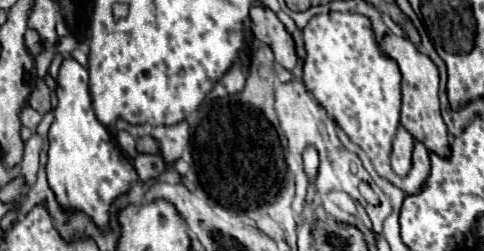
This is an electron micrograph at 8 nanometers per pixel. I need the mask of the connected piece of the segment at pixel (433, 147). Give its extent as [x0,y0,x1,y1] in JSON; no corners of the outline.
[380,34,450,158]

